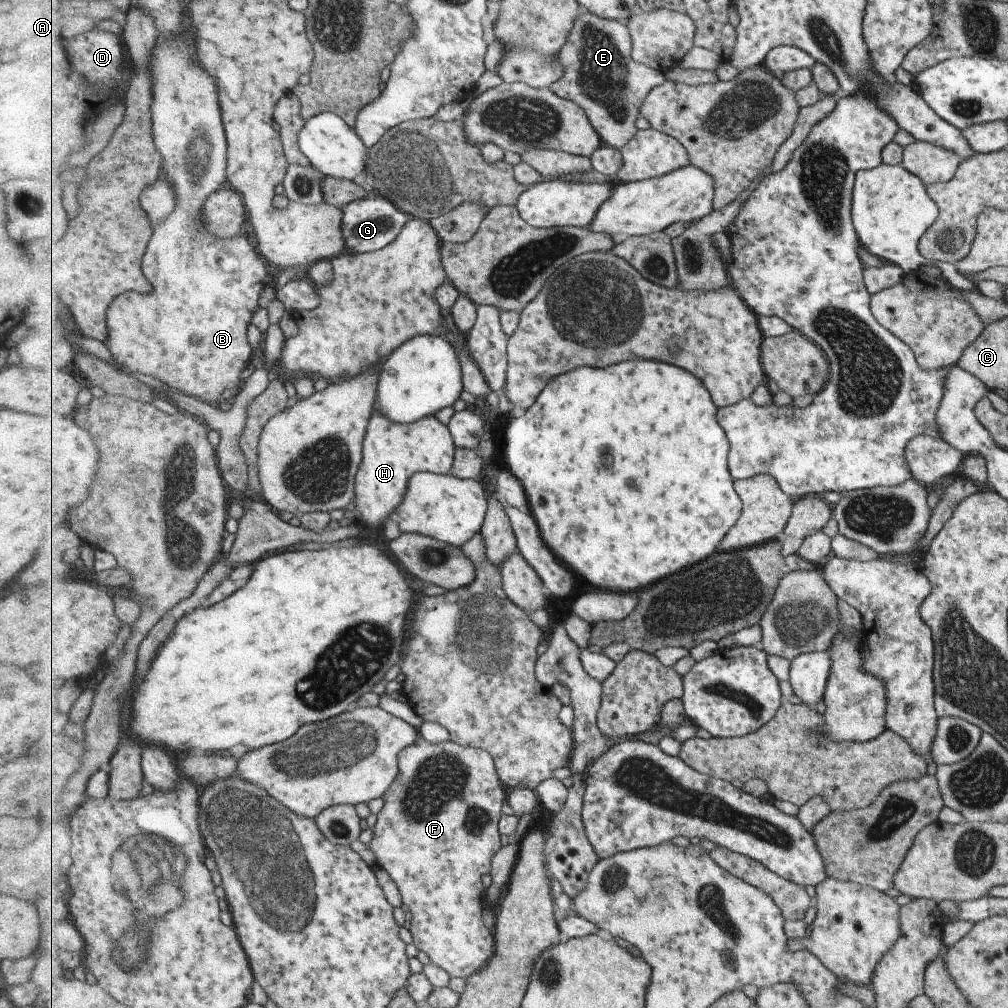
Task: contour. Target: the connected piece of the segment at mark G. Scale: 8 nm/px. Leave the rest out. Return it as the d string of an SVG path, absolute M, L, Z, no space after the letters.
M372 191L367 198L350 202L344 208L344 237L348 252L368 253L384 249L400 236L404 226L413 218L386 194Z

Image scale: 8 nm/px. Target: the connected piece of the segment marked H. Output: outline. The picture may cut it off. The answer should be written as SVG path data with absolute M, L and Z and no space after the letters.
M375 408L364 440L364 459L356 476L356 520L369 530L381 531L383 522L403 502L409 479L421 471L451 473L456 450L452 430L434 415L414 423L398 423Z

